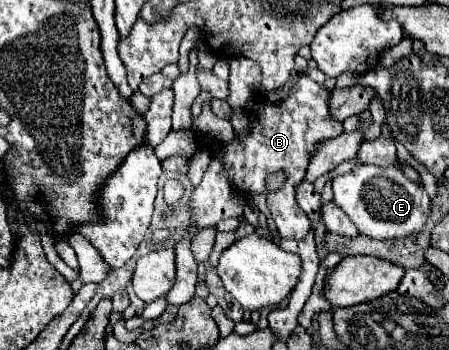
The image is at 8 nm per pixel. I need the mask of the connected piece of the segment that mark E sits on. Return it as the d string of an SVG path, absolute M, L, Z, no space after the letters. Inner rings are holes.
M354 165L350 173L332 179L332 193L334 203L352 219L358 233L380 241L406 239L420 233L432 209L428 193L394 167Z

